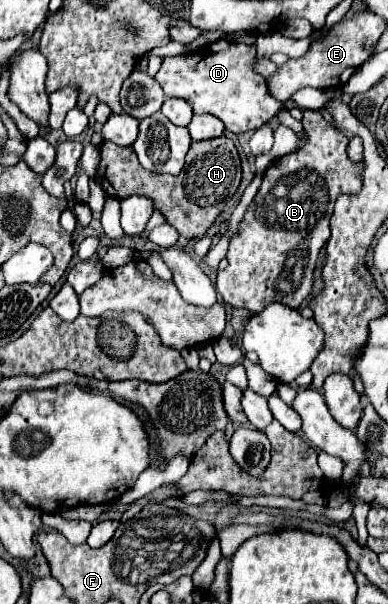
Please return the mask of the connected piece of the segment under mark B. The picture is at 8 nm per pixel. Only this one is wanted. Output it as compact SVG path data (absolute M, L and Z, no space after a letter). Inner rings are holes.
M304 109L302 115L308 143L300 151L276 159L266 169L254 203L250 203L240 223L240 231L230 241L230 249L226 255L228 267L224 271L218 271L218 293L222 295L224 303L232 307L244 307L250 313L260 313L272 301L282 301L298 309L300 303L310 297L318 253L330 237L330 215L334 209L334 201L342 193L354 195L358 193L358 189L362 189L362 169L366 169L366 165L364 161L354 163L348 157L348 137L342 135L332 123L328 123L320 111Z

